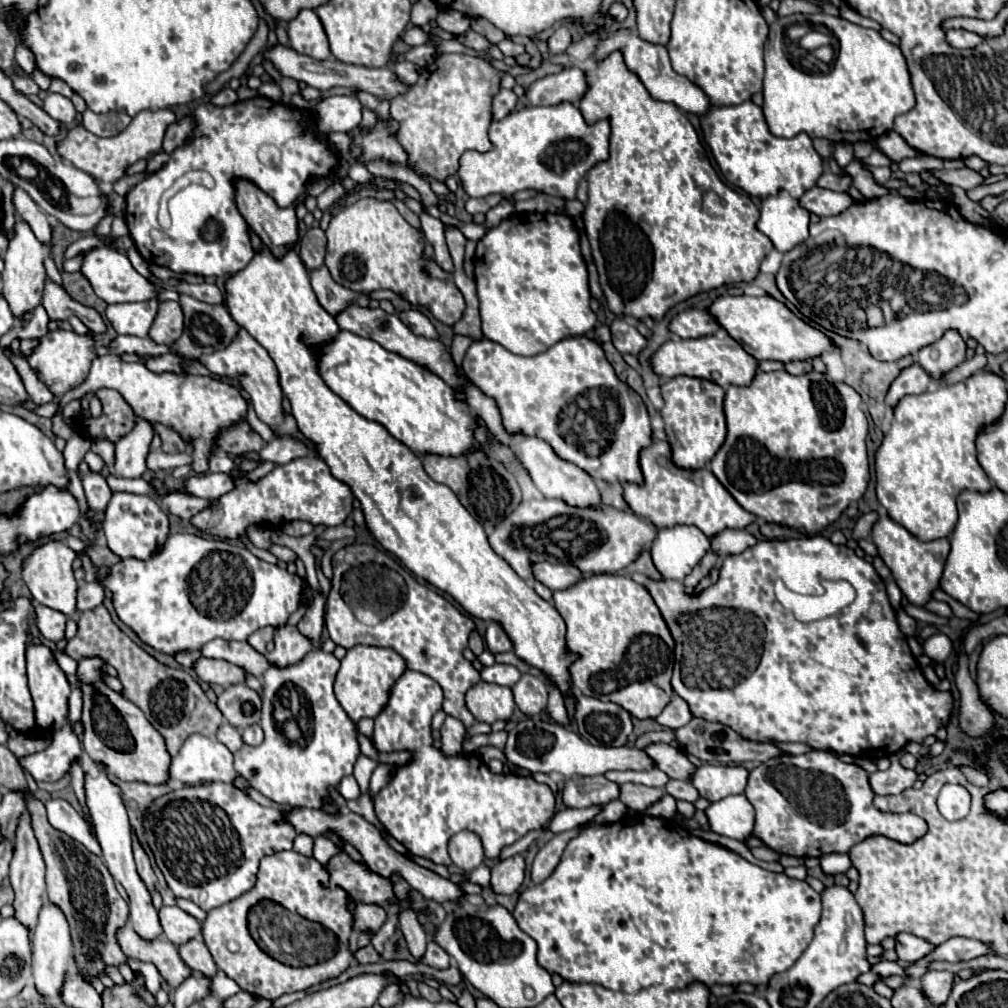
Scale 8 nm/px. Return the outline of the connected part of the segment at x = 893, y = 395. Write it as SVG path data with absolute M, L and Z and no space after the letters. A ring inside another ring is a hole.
M914 363L914 365L902 369L900 375L894 379L894 383L888 389L886 403L896 405L904 395L924 393L930 383L932 383L932 377L918 363Z

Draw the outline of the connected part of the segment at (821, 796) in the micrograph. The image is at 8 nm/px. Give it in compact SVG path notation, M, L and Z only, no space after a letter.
M812 751L812 755L798 757L782 755L758 765L748 777L746 797L756 809L754 837L762 839L776 853L786 853L794 857L822 857L826 853L844 853L850 851L852 845L876 833L882 833L900 843L912 843L926 833L926 821L912 813L892 815L878 811L872 805L874 793L868 783L868 773L858 765L844 763L826 751Z

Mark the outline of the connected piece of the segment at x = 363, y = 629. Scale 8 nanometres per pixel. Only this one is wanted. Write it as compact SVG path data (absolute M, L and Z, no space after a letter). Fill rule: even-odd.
M350 545L334 553L332 557L334 579L332 591L328 593L326 629L330 639L352 649L354 645L376 645L390 647L406 659L406 667L432 677L444 691L444 713L472 725L474 717L464 703L466 691L480 681L480 673L464 659L462 651L468 647L470 633L476 629L474 621L458 611L448 599L416 581L416 577L404 569L394 557L386 555L374 545ZM352 555L352 561L346 557ZM366 607L378 615L374 625L366 625L356 619L354 609ZM352 609L352 615L350 615Z

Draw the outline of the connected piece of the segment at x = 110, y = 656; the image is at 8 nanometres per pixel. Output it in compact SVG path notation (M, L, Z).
M98 605L90 611L80 613L78 633L74 639L68 641L66 655L70 655L76 661L86 657L98 657L104 663L114 663L114 667L118 667L118 679L122 683L122 697L132 701L144 711L146 719L164 737L172 757L180 751L188 735L202 733L206 737L214 737L218 727L222 725L222 719L224 719L222 713L212 701L208 701L198 681L184 669L172 669L168 665L158 663L142 647L130 641L112 621L104 605Z

